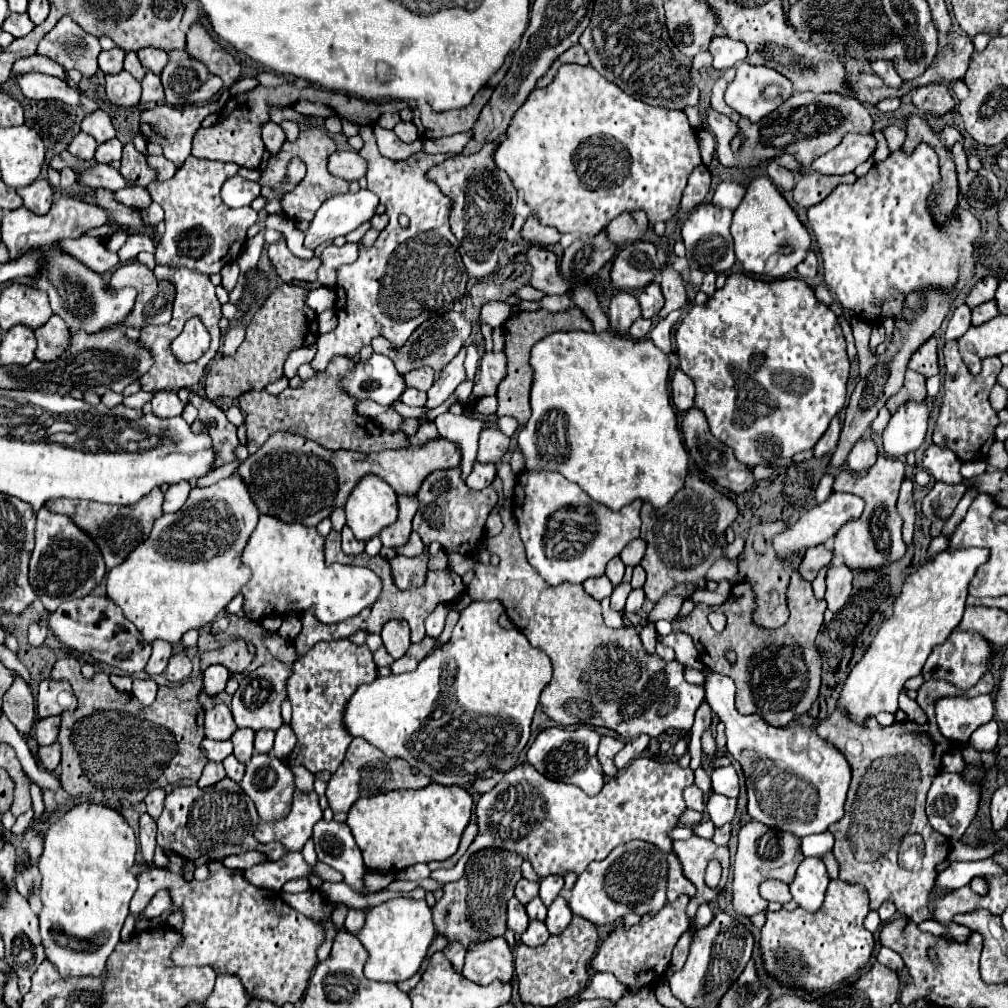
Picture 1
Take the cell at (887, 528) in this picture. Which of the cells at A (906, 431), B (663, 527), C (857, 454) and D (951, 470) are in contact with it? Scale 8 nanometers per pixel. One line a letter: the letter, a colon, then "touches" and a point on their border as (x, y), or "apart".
A: touches (893, 457)
B: apart
C: touches (863, 473)
D: apart

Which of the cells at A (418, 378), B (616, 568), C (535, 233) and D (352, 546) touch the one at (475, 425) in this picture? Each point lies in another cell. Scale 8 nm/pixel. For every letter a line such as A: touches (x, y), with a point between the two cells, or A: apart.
A: apart
B: apart
C: apart
D: apart

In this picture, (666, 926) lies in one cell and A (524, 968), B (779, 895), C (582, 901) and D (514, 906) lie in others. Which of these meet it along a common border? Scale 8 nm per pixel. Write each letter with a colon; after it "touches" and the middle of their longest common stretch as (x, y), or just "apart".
A: touches (594, 954)
B: apart
C: touches (662, 908)
D: apart

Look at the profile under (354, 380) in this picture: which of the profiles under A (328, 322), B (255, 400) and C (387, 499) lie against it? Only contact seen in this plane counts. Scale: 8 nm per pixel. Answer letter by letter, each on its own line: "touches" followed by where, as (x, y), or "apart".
A: apart
B: touches (342, 386)
C: apart

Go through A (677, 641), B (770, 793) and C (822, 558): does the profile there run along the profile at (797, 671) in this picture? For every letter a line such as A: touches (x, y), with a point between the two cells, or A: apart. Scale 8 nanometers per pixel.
A: touches (693, 643)
B: touches (736, 706)
C: touches (801, 577)

